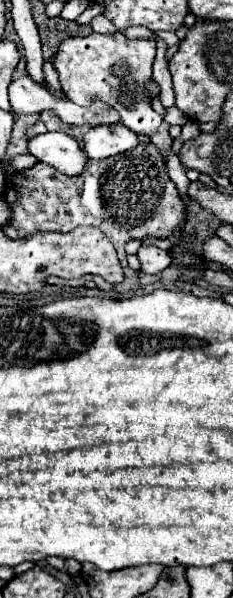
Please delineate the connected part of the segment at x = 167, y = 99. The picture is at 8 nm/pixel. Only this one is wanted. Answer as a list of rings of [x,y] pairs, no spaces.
[[[162,39],[156,41],[157,51],[152,67],[152,77],[161,90],[161,104],[163,106],[175,106],[171,74],[168,70],[168,61],[165,58],[167,44]]]

